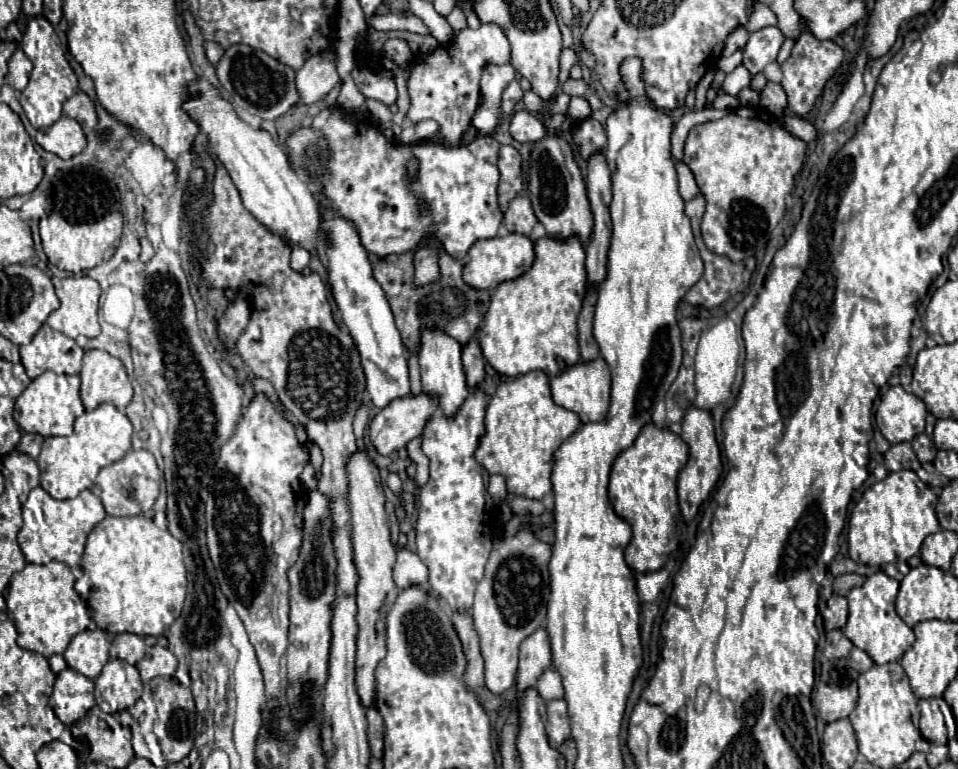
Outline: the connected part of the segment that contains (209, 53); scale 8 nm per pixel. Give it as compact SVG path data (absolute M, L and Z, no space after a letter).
M206 41L206 43L204 43L204 49L206 49L206 57L208 57L208 61L210 61L212 65L216 65L216 63L220 61L220 57L224 55L224 47L220 47L220 45L214 43L214 41Z

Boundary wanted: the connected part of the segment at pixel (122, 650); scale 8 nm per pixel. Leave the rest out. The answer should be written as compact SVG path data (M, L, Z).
M120 633L120 635L116 635L112 645L114 645L116 657L120 661L130 663L130 665L136 665L142 659L144 651L146 651L144 639L138 637L138 635L132 635L132 633Z

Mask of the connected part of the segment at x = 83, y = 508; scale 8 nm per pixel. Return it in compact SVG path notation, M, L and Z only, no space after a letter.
M36 487L30 491L28 501L22 505L24 525L22 525L22 531L18 533L20 549L28 563L46 565L56 559L56 561L66 563L72 569L80 567L86 537L92 531L92 527L96 523L100 523L104 517L106 517L106 511L102 507L102 501L90 489L82 491L74 499L58 501L58 499L50 497L42 487Z

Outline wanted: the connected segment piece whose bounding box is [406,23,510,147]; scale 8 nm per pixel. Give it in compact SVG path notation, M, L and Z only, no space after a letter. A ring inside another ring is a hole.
M486 23L476 31L462 29L454 37L452 45L442 45L436 47L432 53L416 57L406 83L410 95L408 119L412 123L424 119L438 121L438 139L446 139L452 143L452 147L456 147L462 133L470 127L470 115L474 115L480 95L480 75L492 59L510 61L510 43L504 31L492 23Z

